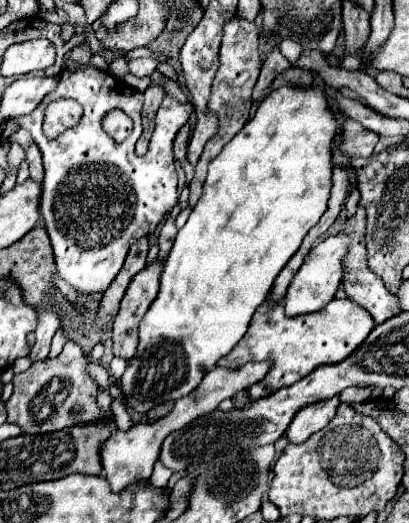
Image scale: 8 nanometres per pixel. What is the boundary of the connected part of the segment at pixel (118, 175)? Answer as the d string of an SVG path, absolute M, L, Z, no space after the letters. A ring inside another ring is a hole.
M87 65L87 69L73 71L65 79L61 77L57 87L41 101L41 105L37 105L37 109L33 113L17 119L21 123L21 127L31 133L31 137L35 139L37 147L43 153L45 179L43 179L43 193L41 193L41 215L43 215L45 229L47 229L49 239L51 239L57 273L81 293L105 291L111 285L111 281L115 279L115 275L119 273L119 269L123 267L123 261L127 257L129 247L135 241L155 233L157 225L177 205L177 199L179 199L179 195L177 195L177 171L173 165L175 163L173 139L175 139L177 131L187 123L193 107L189 103L181 105L167 95L163 99L159 111L157 111L157 119L155 119L157 125L155 125L155 131L151 137L151 147L149 147L147 155L137 157L135 155L135 143L139 139L139 113L141 113L141 105L143 105L143 93L125 85L125 83L119 83L119 81L121 79L117 79L109 73L103 73L103 71L95 69L93 65ZM63 97L71 97L71 99L79 101L85 113L83 113L83 119L77 127L65 131L61 137L57 137L53 141L53 139L47 139L43 135L43 129L41 129L43 111L51 101L57 101ZM113 109L119 109L133 119L133 133L123 143L117 143L101 127L103 117Z

